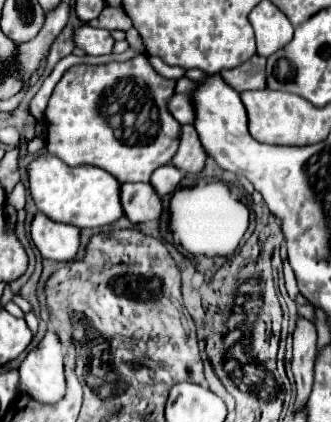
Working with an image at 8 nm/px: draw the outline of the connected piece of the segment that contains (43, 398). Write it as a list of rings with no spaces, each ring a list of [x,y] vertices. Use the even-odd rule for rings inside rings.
[[[47,330],[43,340],[29,350],[19,366],[21,392],[31,394],[39,402],[57,402],[63,398],[63,344],[55,332]]]

